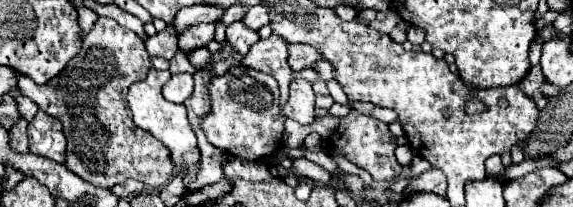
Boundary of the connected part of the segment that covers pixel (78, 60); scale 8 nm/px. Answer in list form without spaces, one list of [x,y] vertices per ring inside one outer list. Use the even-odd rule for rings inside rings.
[[[98,18],[90,34],[84,36],[80,54],[56,78],[38,86],[32,78],[18,74],[18,92],[62,122],[68,140],[68,170],[100,188],[114,188],[130,178],[158,188],[172,178],[174,164],[162,142],[134,126],[125,100],[128,87],[144,80],[150,68],[148,52],[138,34],[126,30],[112,18]],[[84,94],[94,96],[94,102],[86,102]]]

